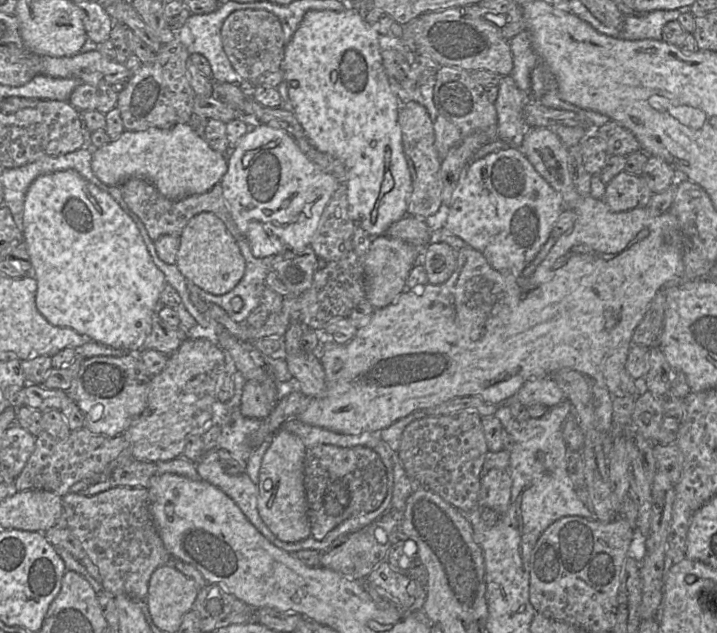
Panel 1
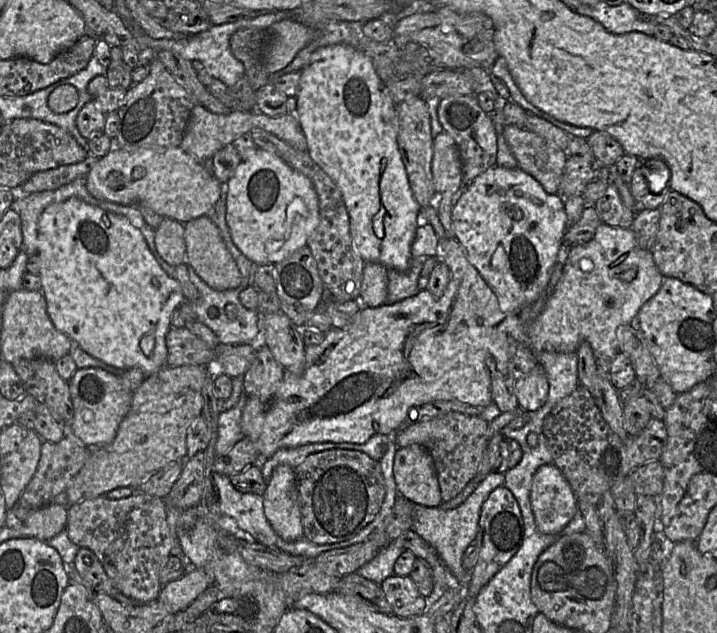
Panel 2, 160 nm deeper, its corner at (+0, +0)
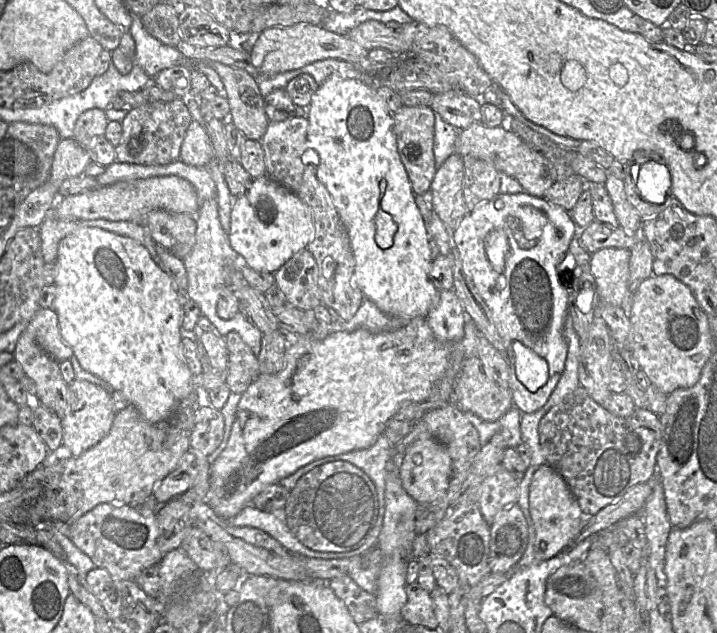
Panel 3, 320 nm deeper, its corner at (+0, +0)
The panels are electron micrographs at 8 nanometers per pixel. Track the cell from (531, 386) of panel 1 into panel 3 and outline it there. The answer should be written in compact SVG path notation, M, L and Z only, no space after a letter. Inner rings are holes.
M525 191L517 194L498 194L490 201L482 201L478 203L472 211L468 212L464 216L457 228L453 230L453 239L462 261L463 269L467 275L471 276L477 292L490 309L497 331L504 343L504 352L501 353L506 356L510 364L509 390L514 406L518 408L521 413L533 413L543 407L555 389L564 370L567 355L567 343L564 339L563 329L565 319L568 314L569 297L568 289L563 282L563 275L562 273L560 275L560 271L558 272L558 264L562 261L562 257L569 250L571 240L578 233L579 228L568 211L561 206L548 202L543 197L533 196ZM493 231L503 231L508 242L508 251L505 258L504 255L502 255L501 258L498 259L499 265L495 267L488 259L485 241L487 236Z

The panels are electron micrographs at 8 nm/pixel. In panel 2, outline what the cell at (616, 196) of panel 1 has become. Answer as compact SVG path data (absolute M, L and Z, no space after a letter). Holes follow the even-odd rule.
M614 184L608 185L594 207L601 221L612 227L630 228L636 215L636 211L625 206Z

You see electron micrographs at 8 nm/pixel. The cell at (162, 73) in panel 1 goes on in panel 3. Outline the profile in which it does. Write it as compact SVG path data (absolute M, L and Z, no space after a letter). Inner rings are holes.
M181 98L132 108L121 122L122 138L120 144L115 147L115 160L120 163L143 166L165 165L177 161L191 122L190 112Z

